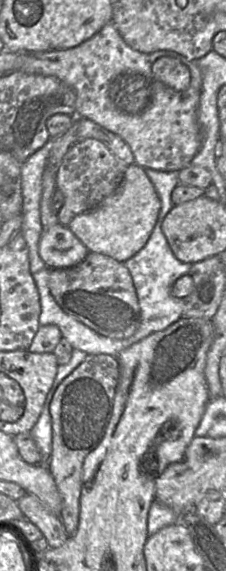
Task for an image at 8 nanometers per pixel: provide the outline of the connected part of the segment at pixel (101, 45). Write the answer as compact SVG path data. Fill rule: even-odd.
M113 22L106 24L96 35L81 45L66 50L28 52L16 62L16 71L27 74L53 76L72 87L77 94L76 119L90 119L105 129L119 135L131 148L135 164L158 171L180 171L190 165L200 147L200 127L197 107L200 99L202 75L195 60L168 50L142 53L126 44ZM159 56L177 58L189 70L190 82L186 89L174 91L157 81L152 74L152 64Z

